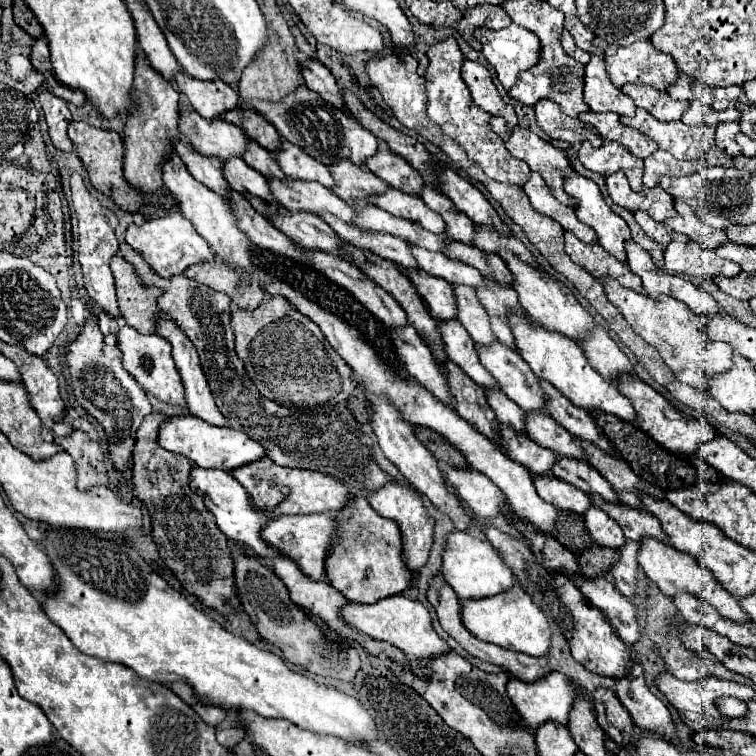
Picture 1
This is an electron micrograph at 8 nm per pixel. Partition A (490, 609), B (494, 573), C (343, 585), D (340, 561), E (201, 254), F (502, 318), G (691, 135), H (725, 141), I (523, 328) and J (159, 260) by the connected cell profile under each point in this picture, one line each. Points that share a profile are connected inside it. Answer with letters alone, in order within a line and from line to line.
A
B
C D
E J
F
G
H
I

